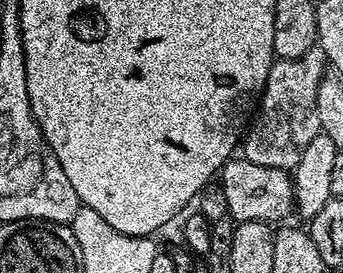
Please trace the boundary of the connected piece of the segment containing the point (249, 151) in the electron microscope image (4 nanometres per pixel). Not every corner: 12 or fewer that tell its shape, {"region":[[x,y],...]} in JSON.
{"region":[[319,46],[273,59],[243,159],[287,173],[321,135]]}

